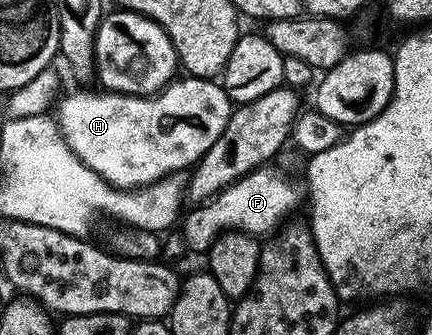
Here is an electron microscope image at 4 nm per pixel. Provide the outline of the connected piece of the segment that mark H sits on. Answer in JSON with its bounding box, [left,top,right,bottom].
[58,77,234,189]

